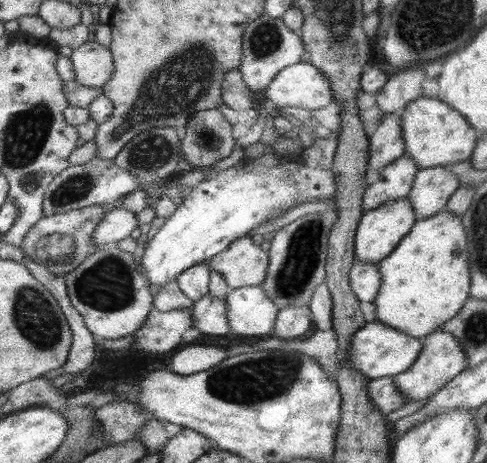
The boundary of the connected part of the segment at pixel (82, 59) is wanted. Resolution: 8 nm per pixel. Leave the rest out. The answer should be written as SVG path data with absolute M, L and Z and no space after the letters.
M86 42L69 56L75 81L90 87L103 87L114 72L111 50L96 42Z

